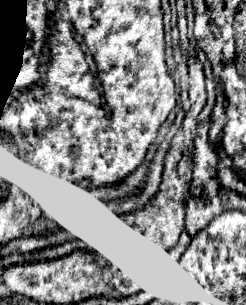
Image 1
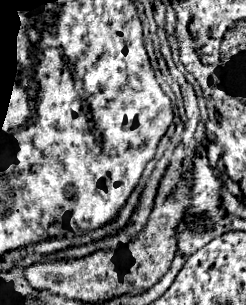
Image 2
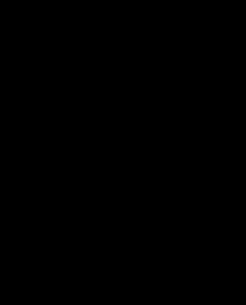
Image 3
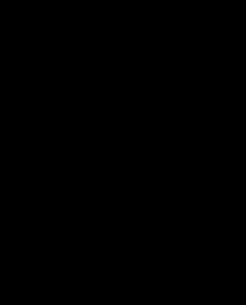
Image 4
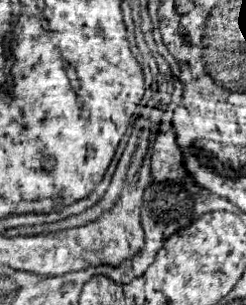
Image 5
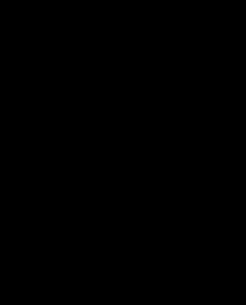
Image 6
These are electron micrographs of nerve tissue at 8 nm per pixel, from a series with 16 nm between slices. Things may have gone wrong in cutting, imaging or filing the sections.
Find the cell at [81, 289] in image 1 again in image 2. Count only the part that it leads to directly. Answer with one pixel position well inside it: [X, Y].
[149, 257]

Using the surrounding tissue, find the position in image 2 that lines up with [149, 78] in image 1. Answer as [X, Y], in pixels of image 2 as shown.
[145, 98]

